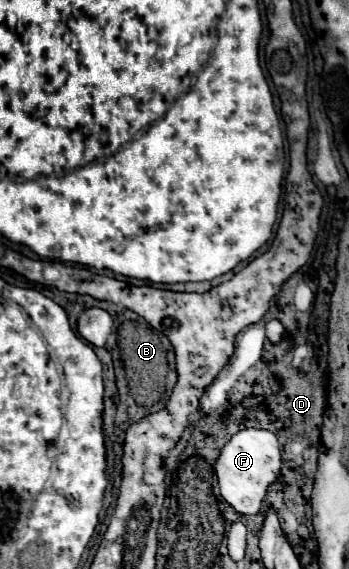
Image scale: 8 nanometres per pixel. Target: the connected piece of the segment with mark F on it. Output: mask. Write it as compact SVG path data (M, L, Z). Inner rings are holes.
M241 429L221 449L215 463L221 497L241 515L255 515L261 511L267 495L267 485L275 481L281 467L281 451L277 437L265 429Z

